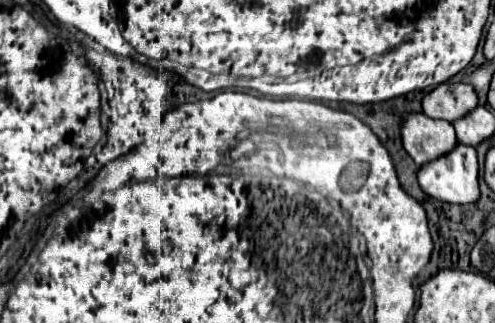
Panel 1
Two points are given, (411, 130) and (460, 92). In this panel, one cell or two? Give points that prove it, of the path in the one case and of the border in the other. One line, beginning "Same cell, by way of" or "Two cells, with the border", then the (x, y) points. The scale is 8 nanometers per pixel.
Two cells, with the border (420, 110), (421, 112), (424, 112), (428, 117), (431, 117), (432, 119), (444, 120), (448, 121), (448, 123), (453, 124)

